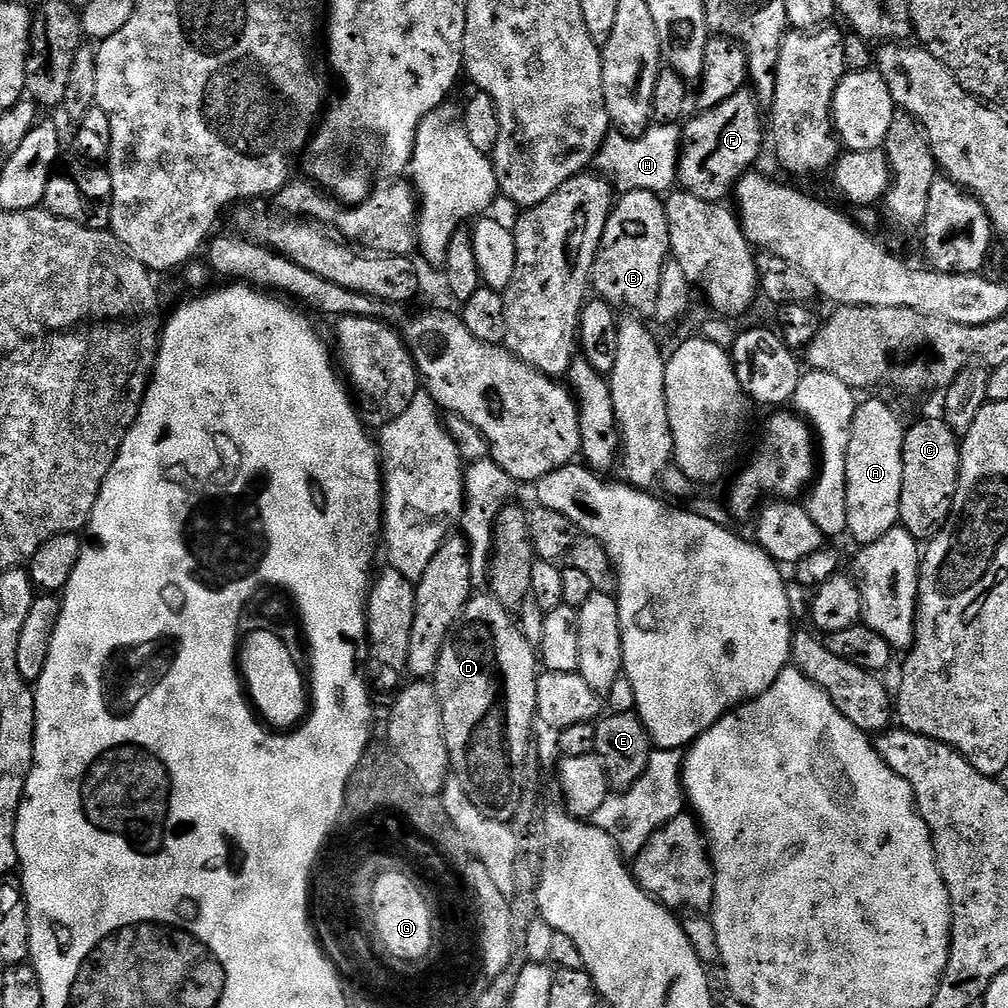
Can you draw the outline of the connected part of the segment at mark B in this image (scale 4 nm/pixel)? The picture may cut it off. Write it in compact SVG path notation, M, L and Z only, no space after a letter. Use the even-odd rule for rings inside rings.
M624 192L615 201L600 249L592 267L591 291L617 310L633 308L633 313L655 313L658 288L662 286L662 270L672 251L670 222L664 200L655 192ZM620 197L621 200L620 200Z

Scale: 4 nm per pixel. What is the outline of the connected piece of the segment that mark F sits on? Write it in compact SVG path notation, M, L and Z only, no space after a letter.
M745 90L734 94L734 98L728 98L714 110L700 112L696 117L693 115L682 128L679 187L706 202L719 204L727 201L727 196L729 199L733 195L745 174L753 171L755 164L752 163L759 158L764 144L766 148L766 120L764 124L760 111L760 101L751 91Z

